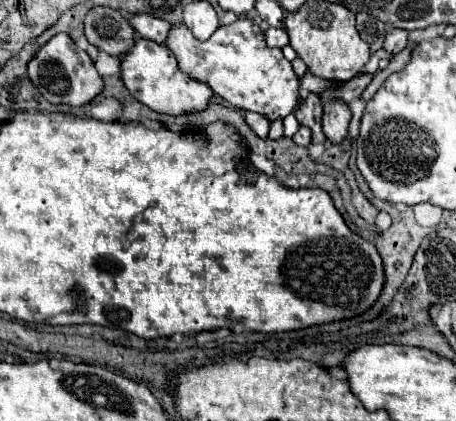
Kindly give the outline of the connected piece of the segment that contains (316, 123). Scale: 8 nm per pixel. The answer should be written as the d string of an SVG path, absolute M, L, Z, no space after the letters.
M310 93L302 105L294 111L300 125L306 125L312 131L312 143L324 143L326 137L322 133L322 101L318 95Z

